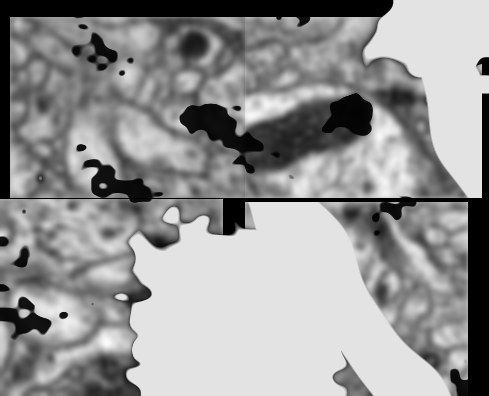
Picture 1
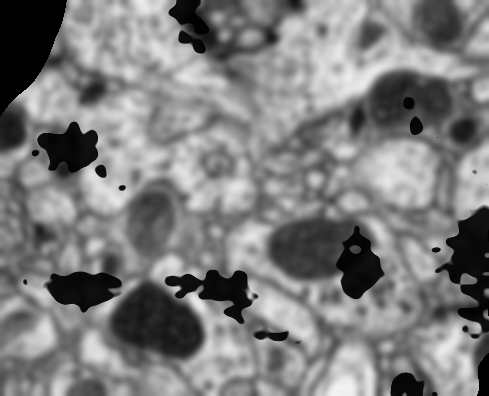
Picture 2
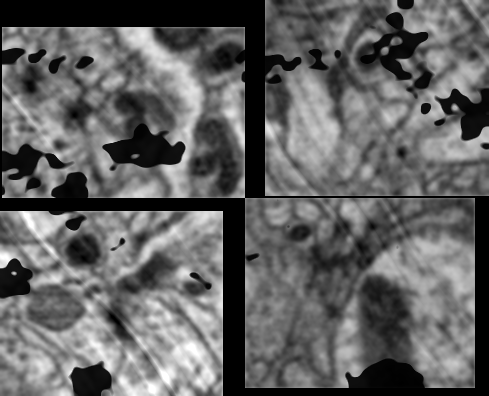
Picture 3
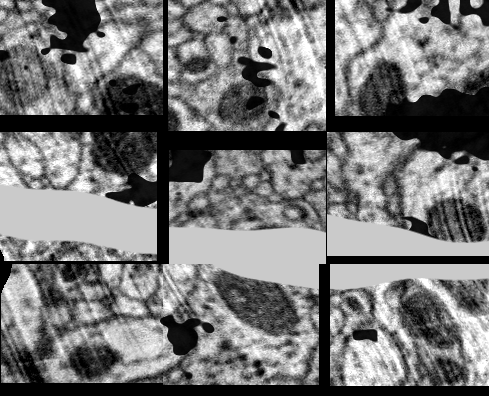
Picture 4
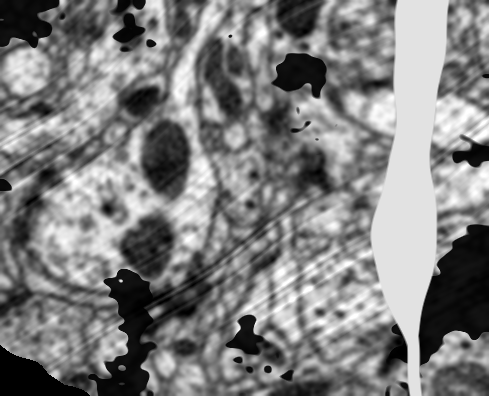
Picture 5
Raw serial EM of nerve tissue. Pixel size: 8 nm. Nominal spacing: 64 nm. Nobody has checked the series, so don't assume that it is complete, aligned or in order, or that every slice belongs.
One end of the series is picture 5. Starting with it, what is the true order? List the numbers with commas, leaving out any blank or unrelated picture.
5, 3, 1, 4, 2

